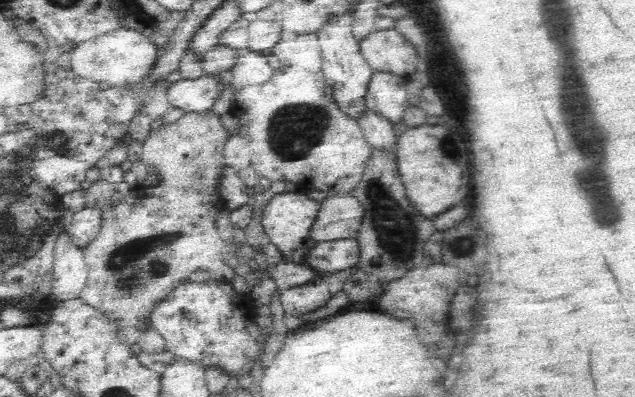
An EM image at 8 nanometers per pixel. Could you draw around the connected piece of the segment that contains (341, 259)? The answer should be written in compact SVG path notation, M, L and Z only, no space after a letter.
M356 237L320 242L300 253L304 264L319 274L353 270L361 259Z

